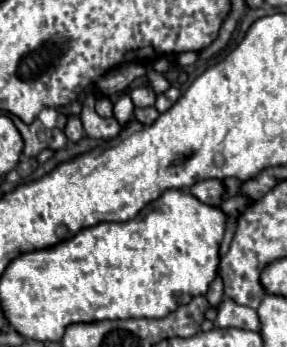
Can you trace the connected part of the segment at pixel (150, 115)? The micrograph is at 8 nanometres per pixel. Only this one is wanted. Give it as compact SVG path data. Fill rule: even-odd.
M146 106L146 108L134 108L134 118L140 120L142 124L152 124L158 118L158 110L154 106Z

